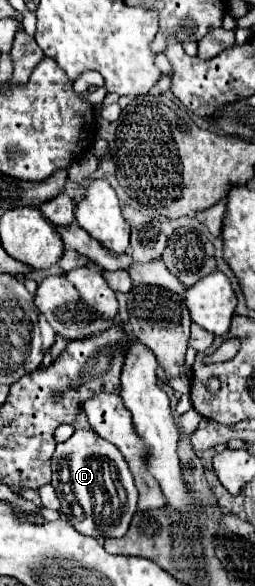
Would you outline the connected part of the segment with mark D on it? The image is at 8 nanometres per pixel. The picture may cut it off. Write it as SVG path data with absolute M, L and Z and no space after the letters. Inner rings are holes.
M79 429L57 445L51 465L51 485L59 495L61 511L79 533L95 539L121 537L127 533L131 517L137 511L137 489L133 475L115 445L101 439L93 429ZM105 509L109 511L109 521L105 521Z

